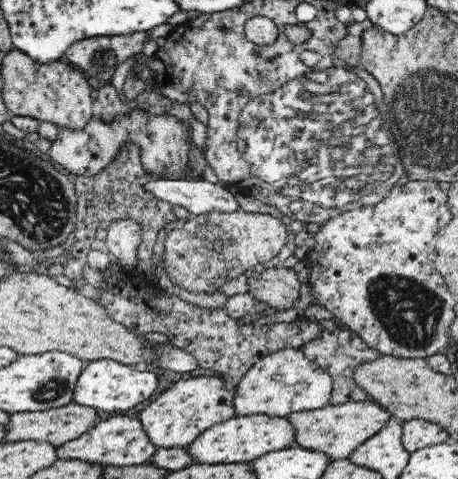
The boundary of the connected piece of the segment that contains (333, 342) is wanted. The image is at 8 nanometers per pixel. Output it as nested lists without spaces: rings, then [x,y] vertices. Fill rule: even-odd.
[[[323,327],[318,331],[320,336],[308,340],[306,344],[300,346],[302,353],[312,362],[322,367],[332,377],[332,392],[330,394],[330,405],[341,405],[345,402],[372,402],[377,403],[372,396],[362,390],[354,380],[354,369],[362,363],[372,362],[382,356],[379,350],[370,348],[364,339],[352,329],[335,329],[329,331]]]

